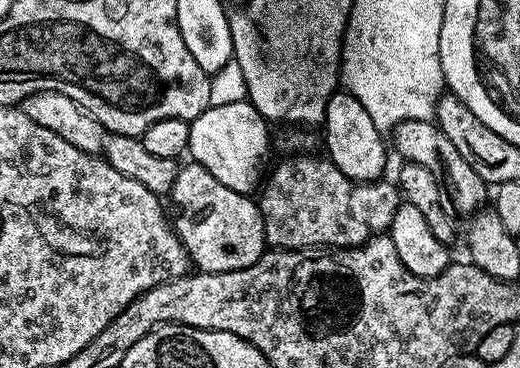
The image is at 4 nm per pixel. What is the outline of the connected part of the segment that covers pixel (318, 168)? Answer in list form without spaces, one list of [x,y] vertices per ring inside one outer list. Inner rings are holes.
[[[294,154],[291,160],[278,164],[274,173],[265,177],[261,185],[262,197],[256,203],[262,212],[266,243],[271,249],[279,248],[355,248],[368,242],[374,236],[381,236],[396,218],[400,203],[397,183],[379,178],[373,182],[363,182],[348,178],[328,158],[314,154]]]

